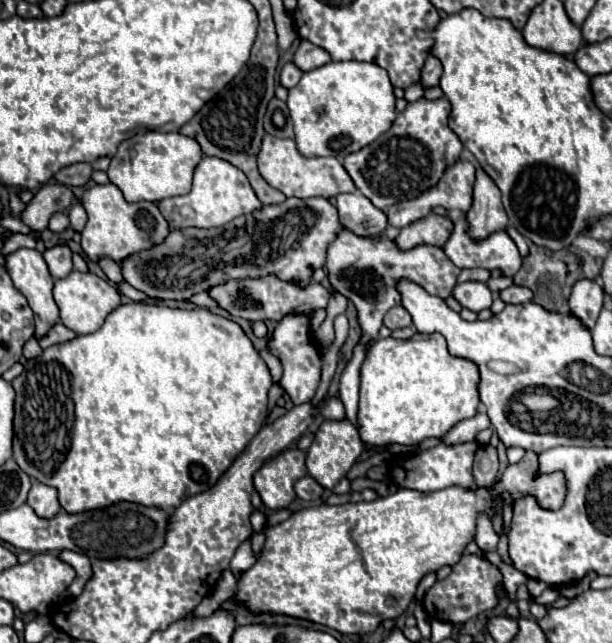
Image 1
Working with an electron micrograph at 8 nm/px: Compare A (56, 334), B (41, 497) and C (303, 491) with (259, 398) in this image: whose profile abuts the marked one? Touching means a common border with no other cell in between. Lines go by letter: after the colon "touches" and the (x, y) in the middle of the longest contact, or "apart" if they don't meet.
A: touches (61, 343)
B: touches (53, 488)
C: apart

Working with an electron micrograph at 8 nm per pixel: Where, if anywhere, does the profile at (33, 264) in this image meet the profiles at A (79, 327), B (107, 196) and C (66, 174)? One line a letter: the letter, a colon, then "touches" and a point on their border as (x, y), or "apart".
A: touches (55, 301)
B: apart
C: apart

